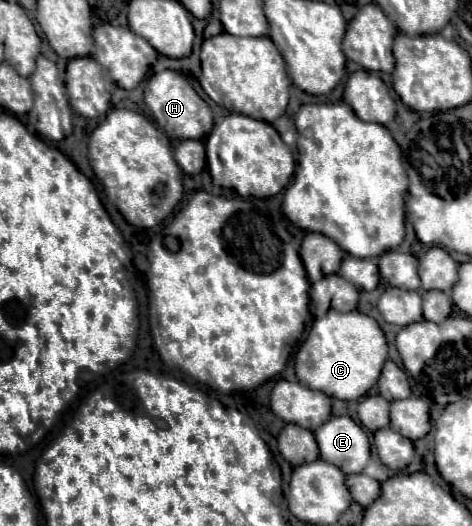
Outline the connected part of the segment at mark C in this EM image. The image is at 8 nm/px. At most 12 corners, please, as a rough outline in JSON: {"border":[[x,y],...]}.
{"border":[[329,309],[295,373],[357,401],[379,379],[387,339],[359,311]]}

